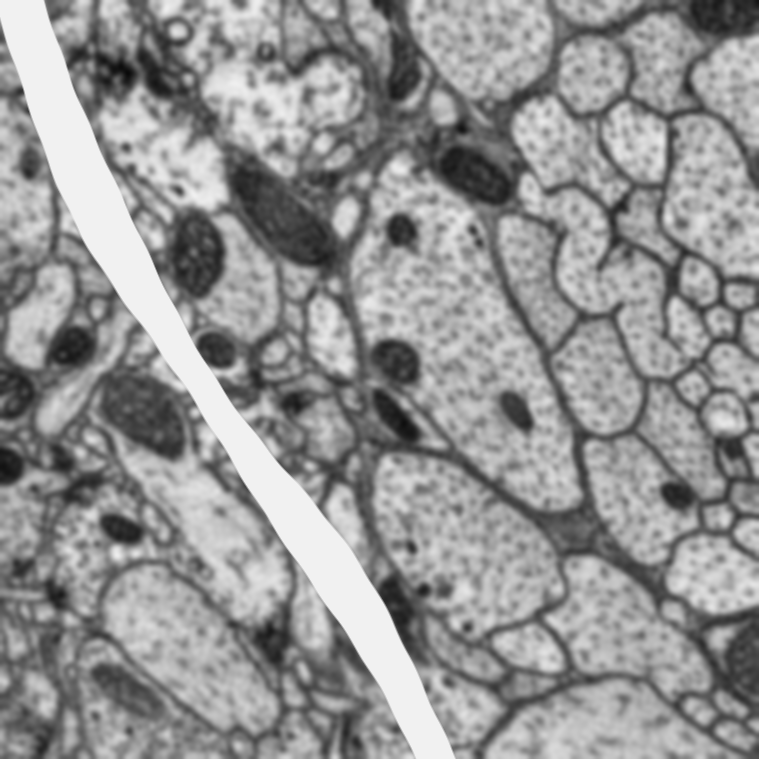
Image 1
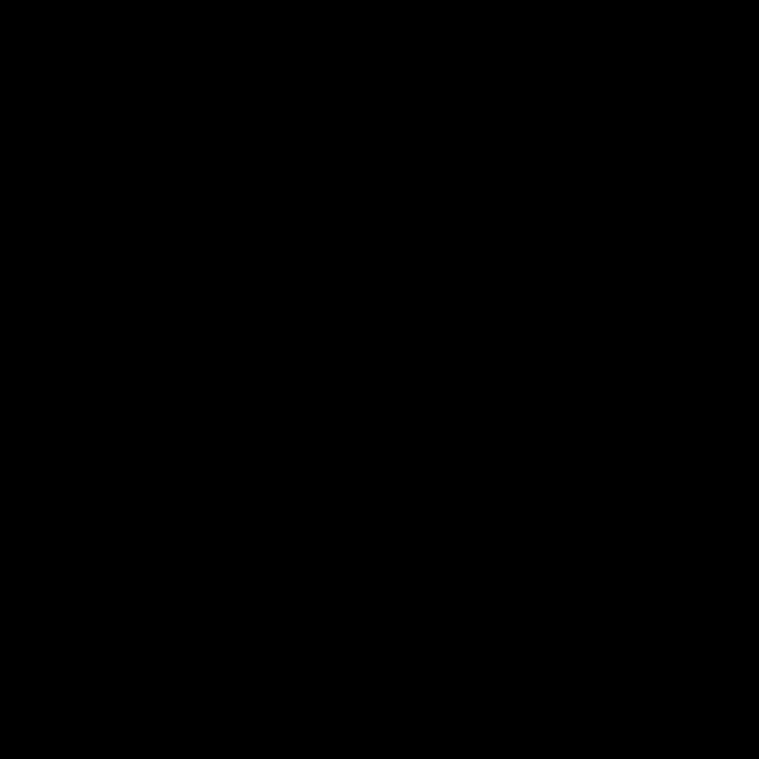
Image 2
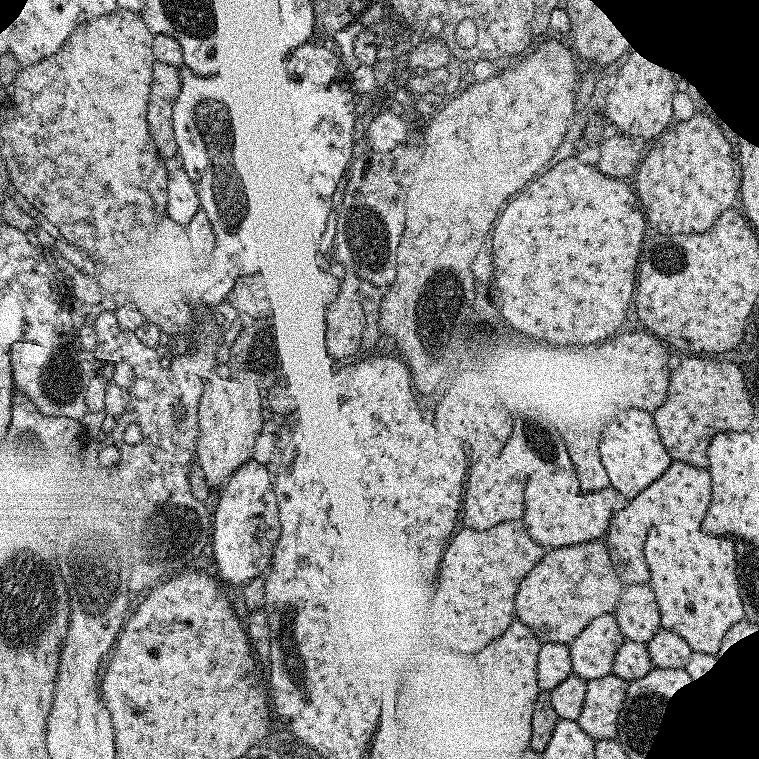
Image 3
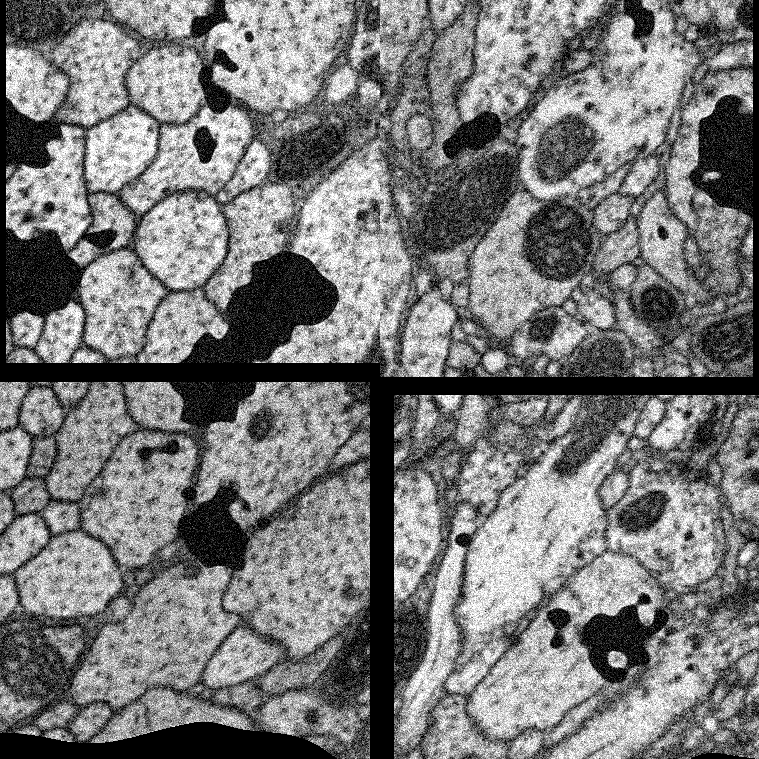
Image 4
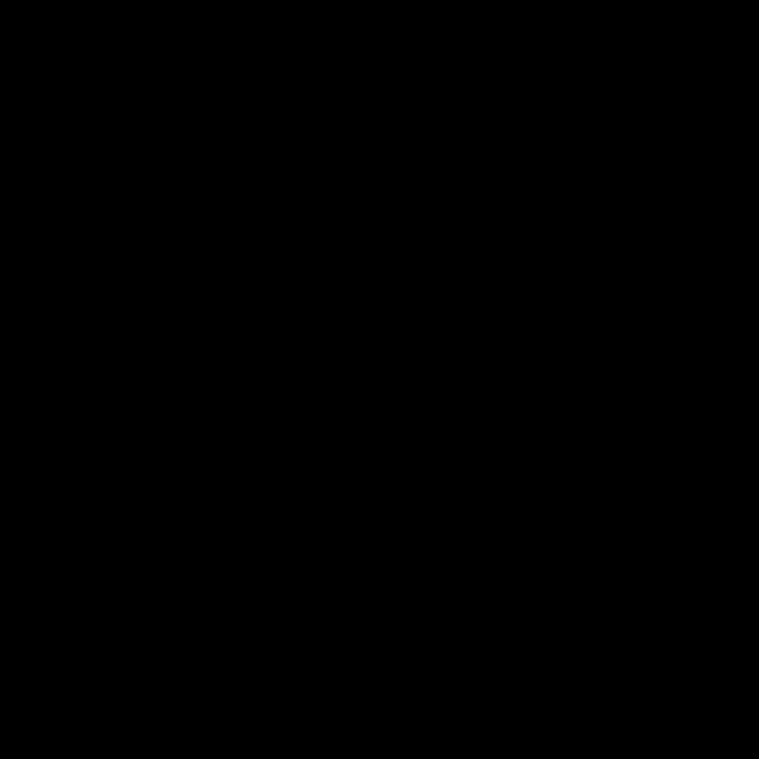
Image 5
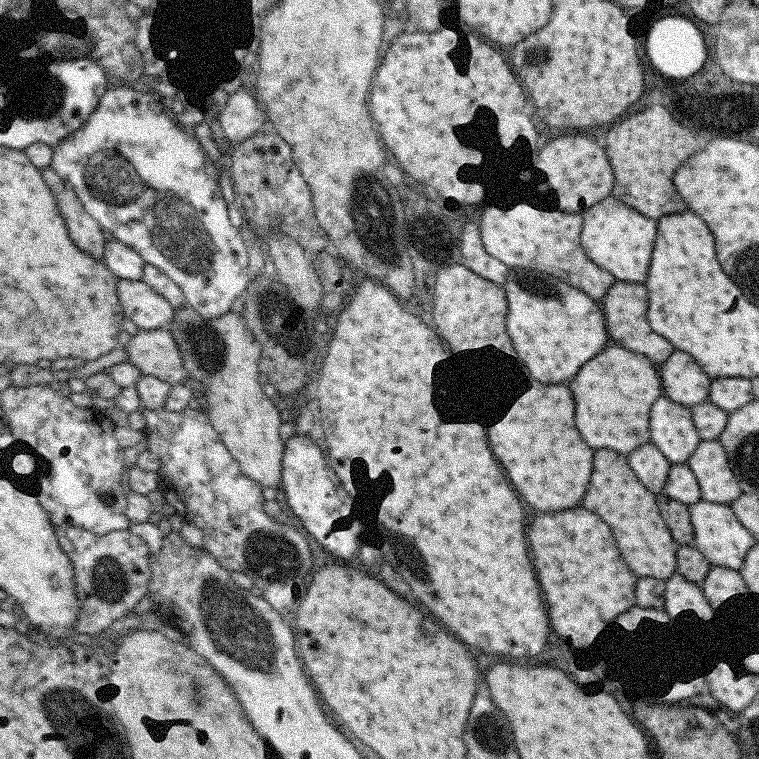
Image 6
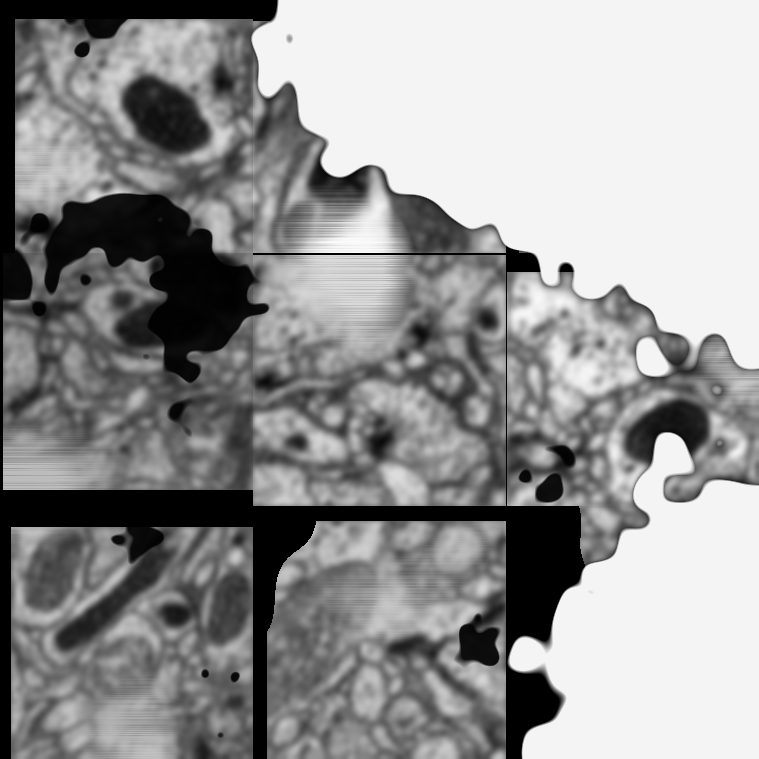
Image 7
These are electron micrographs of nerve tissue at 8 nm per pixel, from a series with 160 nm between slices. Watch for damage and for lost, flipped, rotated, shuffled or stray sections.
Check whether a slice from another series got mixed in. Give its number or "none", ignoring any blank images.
7

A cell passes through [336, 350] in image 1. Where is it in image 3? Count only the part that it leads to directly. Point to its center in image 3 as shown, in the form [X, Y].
[246, 524]

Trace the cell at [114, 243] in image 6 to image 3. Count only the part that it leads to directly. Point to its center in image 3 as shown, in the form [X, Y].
[184, 202]

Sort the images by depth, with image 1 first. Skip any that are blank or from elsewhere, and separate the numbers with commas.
1, 4, 6, 3

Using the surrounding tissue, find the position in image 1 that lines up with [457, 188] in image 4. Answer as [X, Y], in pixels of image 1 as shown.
[298, 212]

